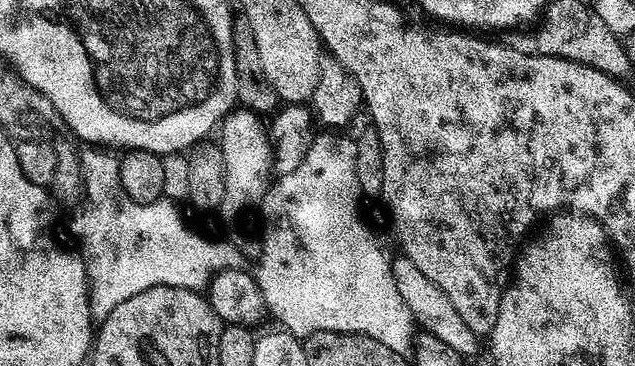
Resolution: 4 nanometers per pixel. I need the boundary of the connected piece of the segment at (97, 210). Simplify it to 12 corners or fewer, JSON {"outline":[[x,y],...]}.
{"outline":[[80,150],[73,217],[104,319],[166,285],[204,290],[226,268],[217,241],[168,199],[137,203],[120,160]]}

